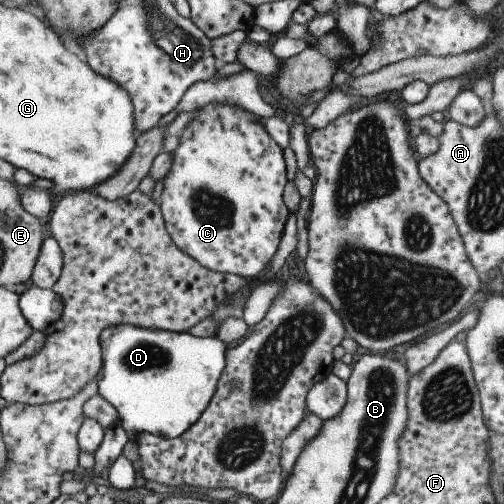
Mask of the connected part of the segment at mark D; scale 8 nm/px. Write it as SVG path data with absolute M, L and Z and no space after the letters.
M107 326L100 333L102 364L95 377L96 392L116 408L129 440L143 433L174 439L200 418L212 400L226 366L227 349L216 336L199 338L142 326Z

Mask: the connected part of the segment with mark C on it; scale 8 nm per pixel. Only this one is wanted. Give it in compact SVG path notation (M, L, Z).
M212 102L212 104L202 106L198 109L198 114L192 116L192 122L188 124L188 128L182 132L180 144L178 144L176 150L172 151L172 168L168 170L168 174L163 178L163 183L159 207L161 208L166 230L176 246L180 247L180 250L183 250L208 270L236 274L242 276L242 278L259 278L260 274L270 265L270 260L274 258L274 254L278 250L278 244L280 244L280 238L282 238L284 225L288 220L290 211L286 208L283 197L287 183L283 149L264 130L264 126L258 122L258 116L244 110L244 108L236 108L232 104Z

